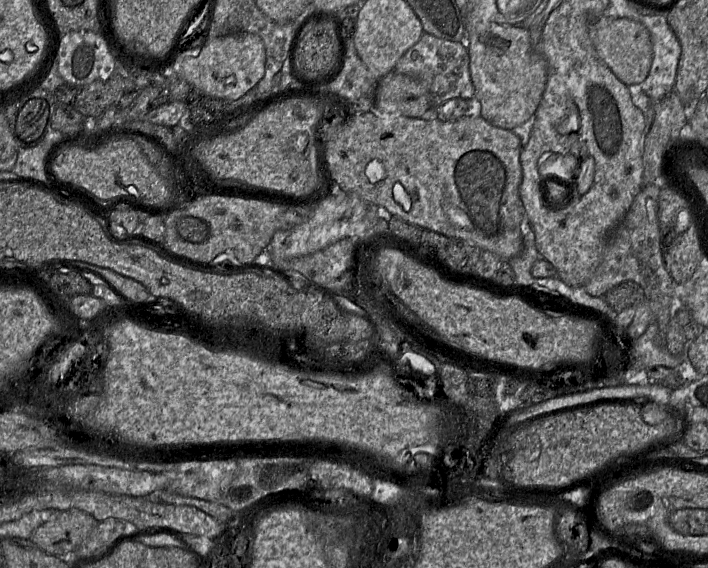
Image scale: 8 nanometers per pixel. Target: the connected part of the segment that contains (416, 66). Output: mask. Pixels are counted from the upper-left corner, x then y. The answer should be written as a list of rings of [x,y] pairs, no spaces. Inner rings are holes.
[[[424,32],[419,41],[399,59],[394,71],[423,84],[433,101],[440,106],[447,100],[461,98],[472,102],[475,89],[470,74],[470,59],[466,42],[440,39]]]

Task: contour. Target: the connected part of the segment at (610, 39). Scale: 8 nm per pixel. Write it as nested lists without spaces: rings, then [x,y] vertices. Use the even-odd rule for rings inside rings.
[[[603,15],[589,22],[589,35],[598,56],[622,83],[639,86],[647,78],[653,58],[653,44],[643,24],[628,18]]]

